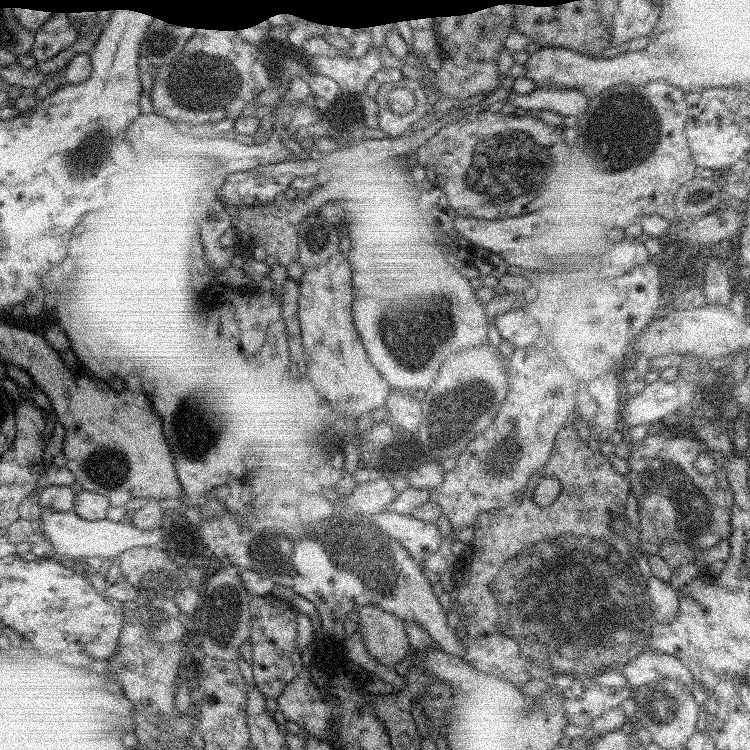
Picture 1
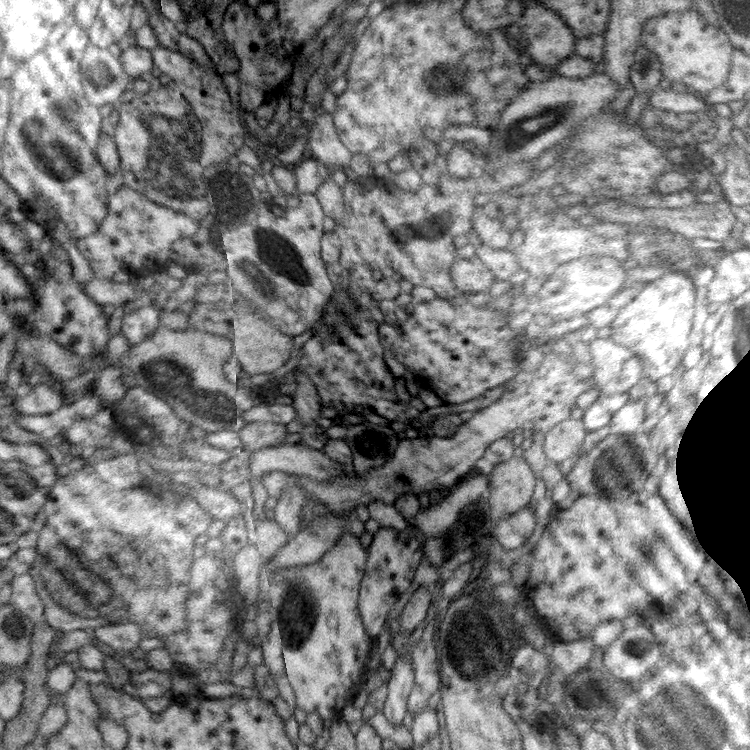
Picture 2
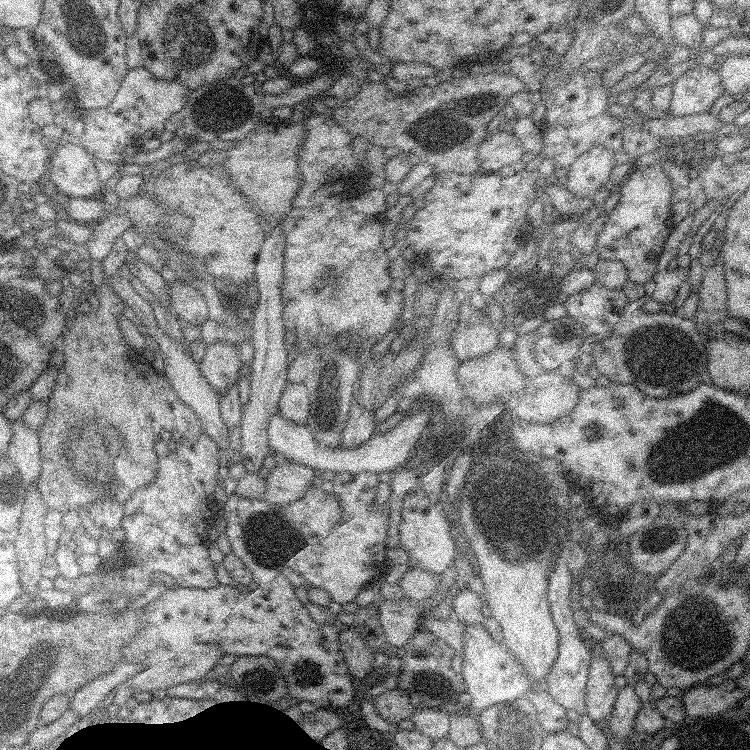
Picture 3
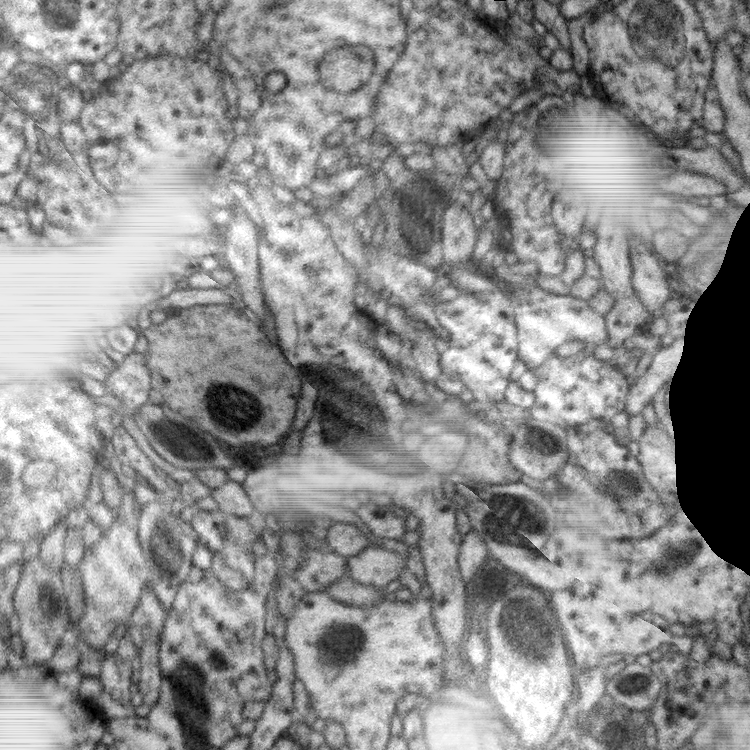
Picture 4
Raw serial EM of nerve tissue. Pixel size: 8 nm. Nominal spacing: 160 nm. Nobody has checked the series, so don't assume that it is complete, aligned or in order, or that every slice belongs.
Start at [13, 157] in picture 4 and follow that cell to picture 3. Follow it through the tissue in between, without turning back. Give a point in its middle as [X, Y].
[17, 4]

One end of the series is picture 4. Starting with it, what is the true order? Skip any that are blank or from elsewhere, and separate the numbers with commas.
4, 3, 2, 1

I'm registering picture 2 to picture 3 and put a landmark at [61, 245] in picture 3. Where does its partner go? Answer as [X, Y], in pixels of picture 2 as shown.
[51, 416]

